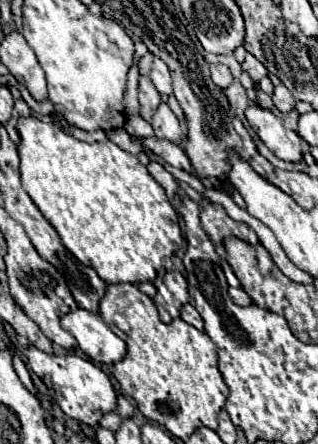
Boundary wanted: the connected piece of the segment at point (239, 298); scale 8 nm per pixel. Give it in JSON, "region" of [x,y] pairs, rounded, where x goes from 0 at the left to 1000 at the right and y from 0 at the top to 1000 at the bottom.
{"region":[[[720,649],[720,667],[733,671],[733,680],[745,689],[783,689],[789,685],[789,671],[764,649]]]}

